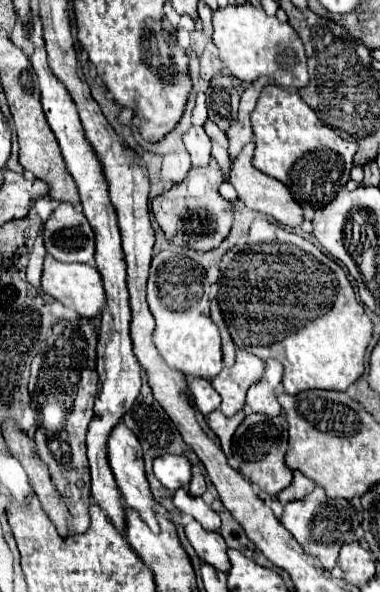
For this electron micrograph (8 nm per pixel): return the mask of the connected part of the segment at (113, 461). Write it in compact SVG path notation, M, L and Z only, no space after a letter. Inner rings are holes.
M119 422L111 436L109 436L109 464L111 464L111 470L115 474L115 482L125 498L125 504L129 508L133 508L135 512L139 512L141 520L157 534L159 532L159 522L157 522L157 502L153 498L153 492L149 488L149 482L147 482L147 476L145 476L145 464L143 464L143 450L141 450L141 444L137 442L137 436L123 424Z

